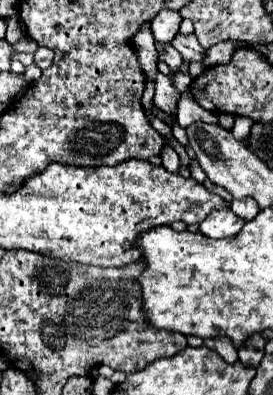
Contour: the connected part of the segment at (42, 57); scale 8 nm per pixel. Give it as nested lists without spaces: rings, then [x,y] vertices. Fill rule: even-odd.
[[[38,48],[34,52],[34,64],[38,68],[42,68],[42,70],[46,70],[46,68],[52,66],[52,58],[54,58],[54,52],[50,48]]]

